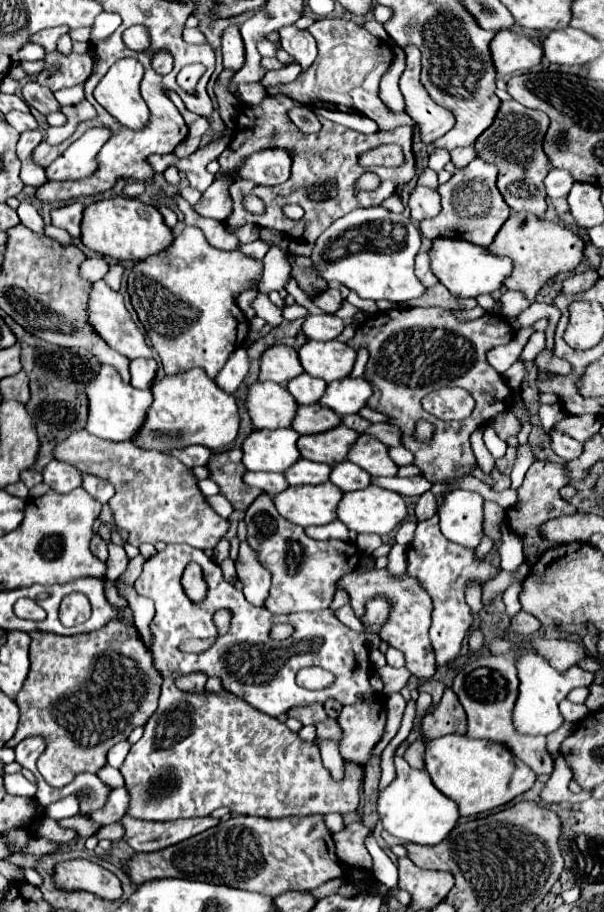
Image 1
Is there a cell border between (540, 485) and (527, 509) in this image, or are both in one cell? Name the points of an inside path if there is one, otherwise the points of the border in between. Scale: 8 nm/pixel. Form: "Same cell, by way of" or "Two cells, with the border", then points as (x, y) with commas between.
Same cell, by way of (536, 497)

